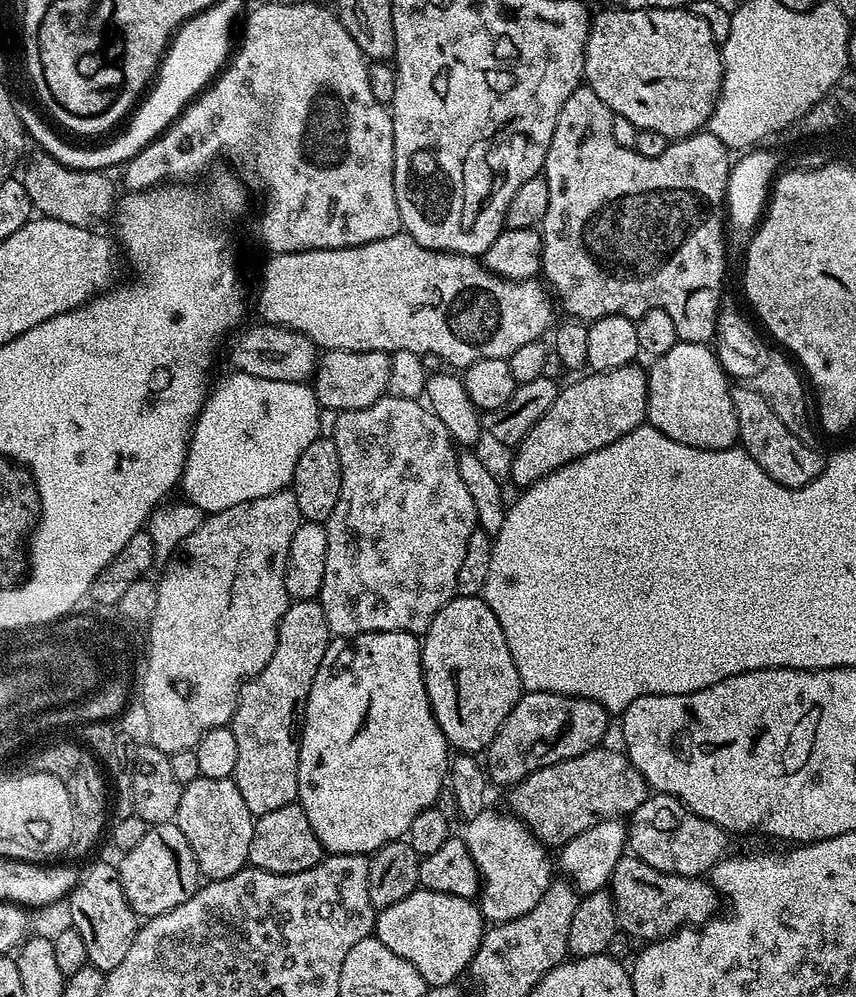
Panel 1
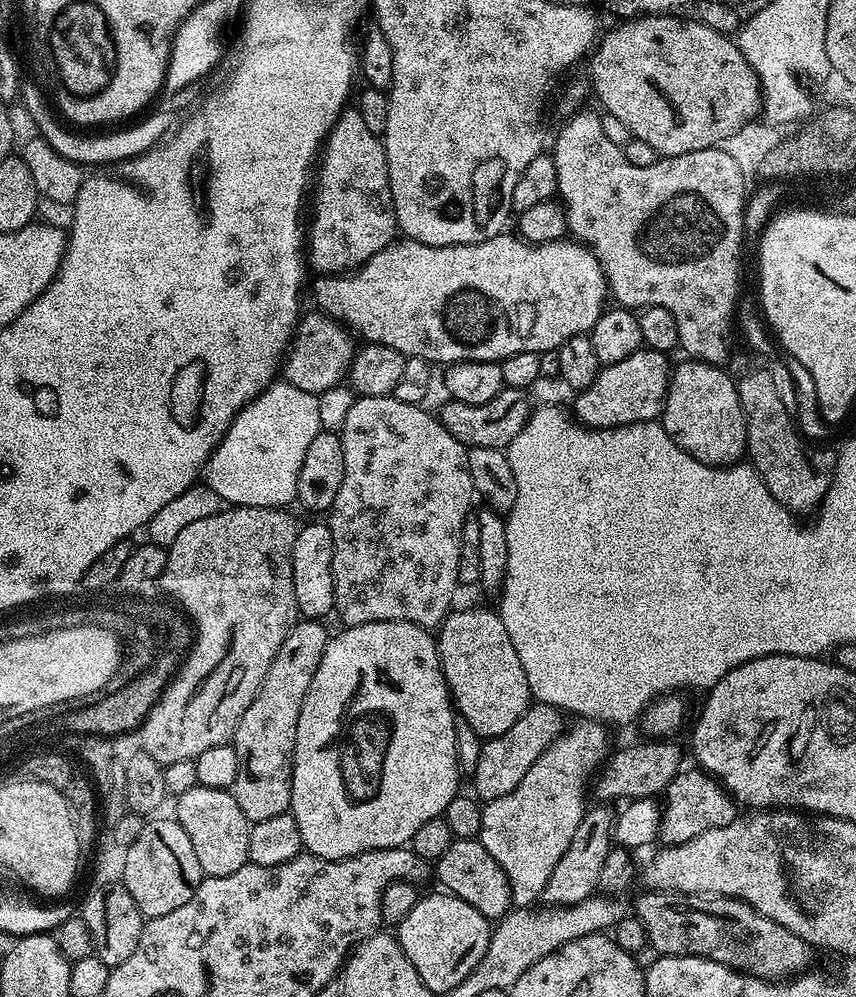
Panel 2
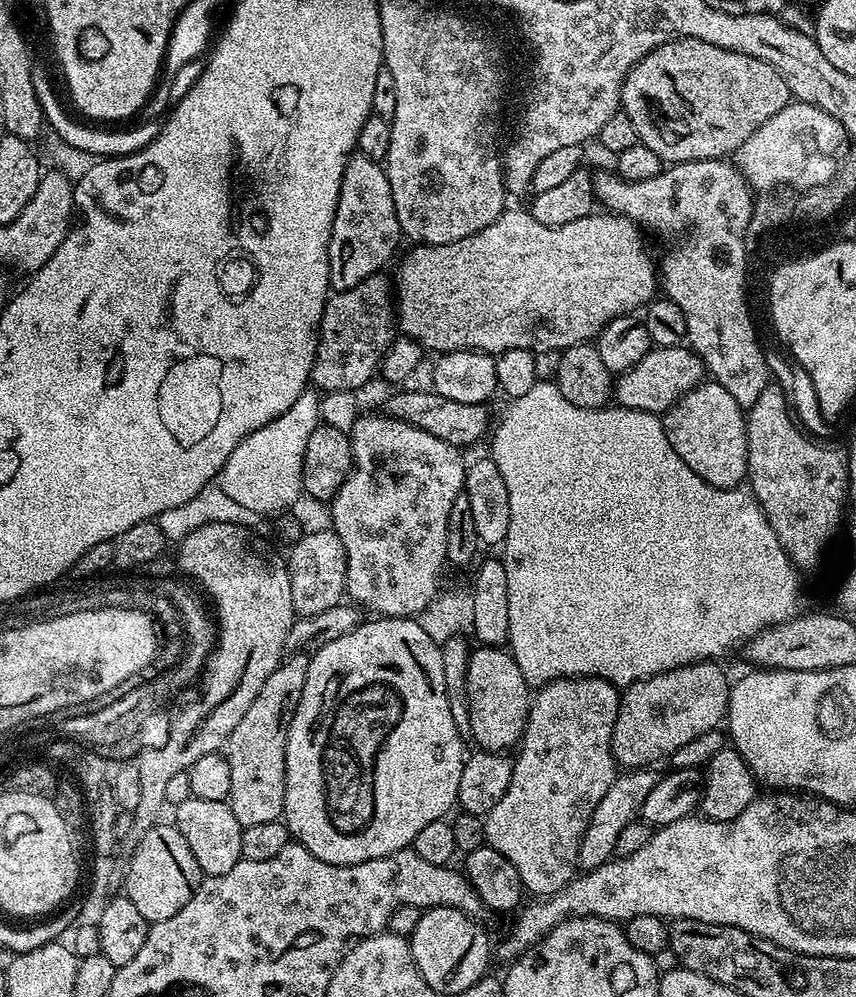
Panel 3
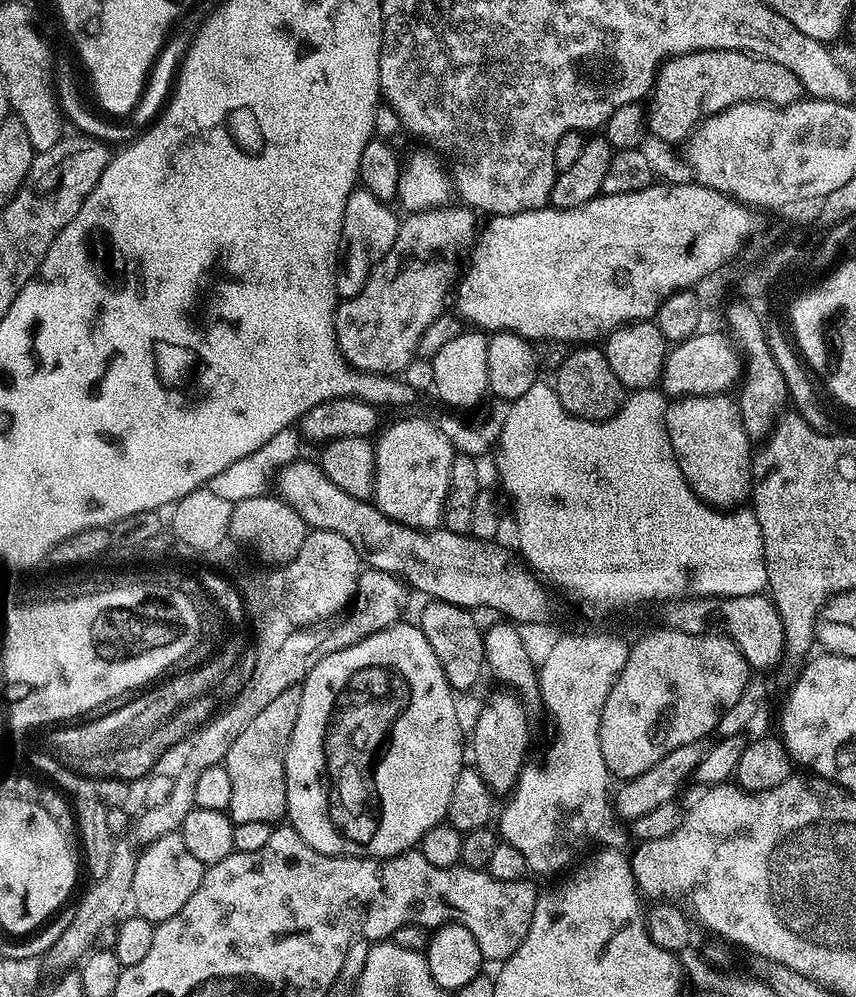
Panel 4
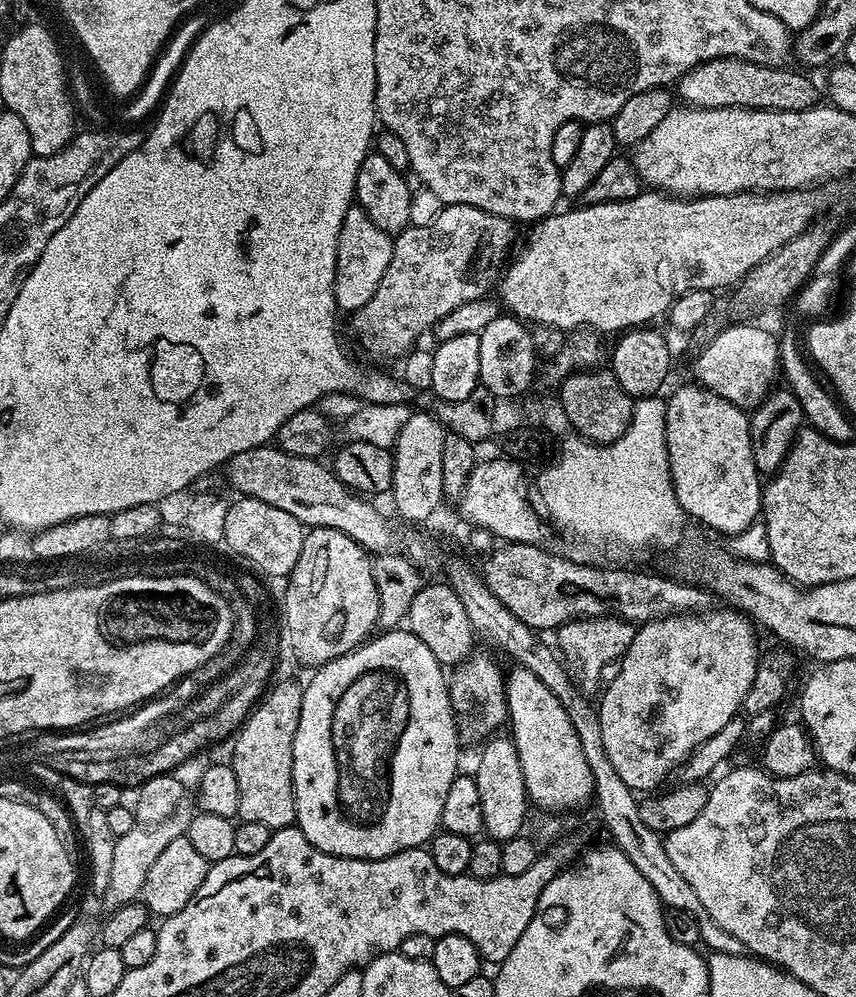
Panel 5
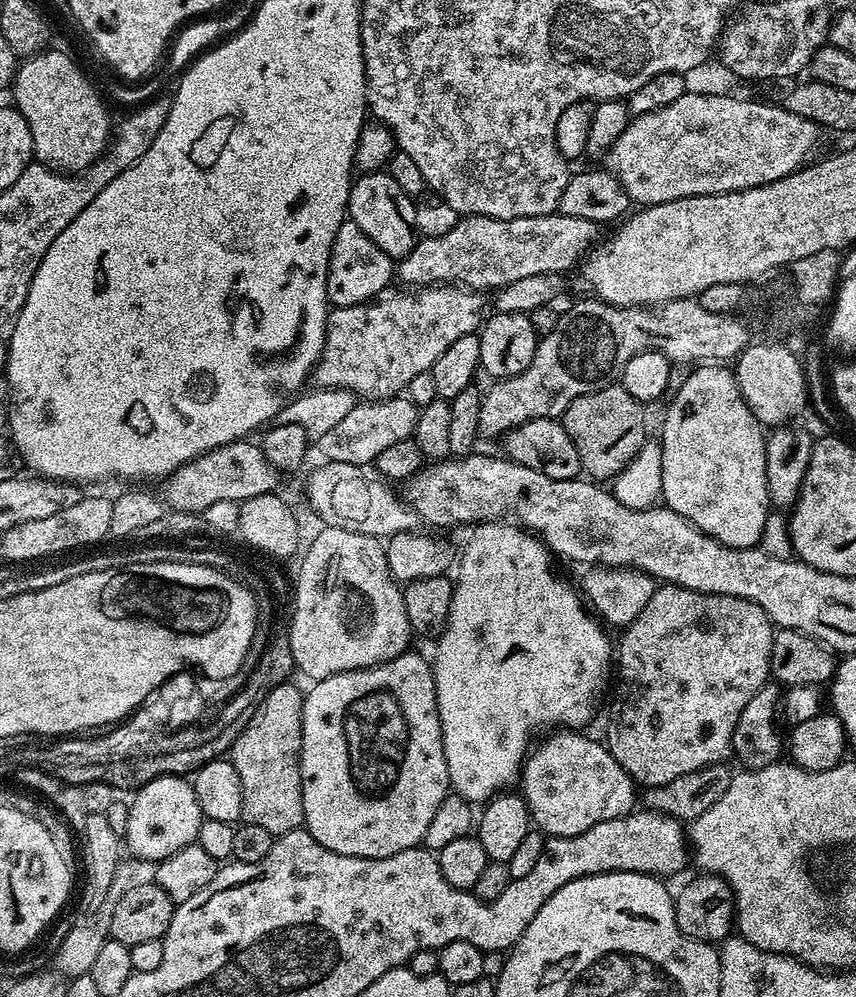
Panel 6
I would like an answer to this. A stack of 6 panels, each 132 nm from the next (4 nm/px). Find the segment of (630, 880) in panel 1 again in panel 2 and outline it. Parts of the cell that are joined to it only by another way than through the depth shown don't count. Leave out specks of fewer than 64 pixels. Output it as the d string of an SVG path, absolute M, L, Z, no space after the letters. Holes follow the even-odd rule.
M641 891L634 915L642 922L653 953L661 956L701 956L725 964L759 980L783 981L809 971L813 949L798 934L758 914L749 904L731 896L701 899L700 908L680 908L677 893Z

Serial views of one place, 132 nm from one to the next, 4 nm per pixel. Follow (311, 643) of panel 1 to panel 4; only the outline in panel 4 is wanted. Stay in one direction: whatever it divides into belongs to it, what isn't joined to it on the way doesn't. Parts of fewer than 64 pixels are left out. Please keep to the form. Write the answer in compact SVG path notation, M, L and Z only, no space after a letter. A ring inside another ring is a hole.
M295 684L282 690L282 694L259 711L250 726L234 738L223 762L226 774L230 774L230 806L226 812L233 824L266 822L275 825L285 819L288 803L284 752L288 749L290 734L294 734L294 722L298 722L301 706L302 687Z

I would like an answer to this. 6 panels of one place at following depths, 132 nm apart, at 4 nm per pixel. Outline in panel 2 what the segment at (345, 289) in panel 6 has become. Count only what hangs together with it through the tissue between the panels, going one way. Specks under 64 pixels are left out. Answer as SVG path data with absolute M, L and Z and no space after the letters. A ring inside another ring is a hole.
M358 110L341 112L328 133L318 160L314 196L315 192L316 201L310 204L312 225L306 228L306 260L316 274L351 272L397 239L384 145L381 137L362 122Z

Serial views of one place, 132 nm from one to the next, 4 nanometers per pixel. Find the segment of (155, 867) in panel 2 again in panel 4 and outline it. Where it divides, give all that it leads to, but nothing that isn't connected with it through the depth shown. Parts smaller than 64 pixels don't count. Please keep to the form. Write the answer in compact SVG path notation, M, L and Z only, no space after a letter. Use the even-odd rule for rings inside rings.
M171 832L160 836L147 845L136 857L134 866L134 886L131 903L135 915L153 922L169 920L186 902L190 902L190 894L198 890L202 882L206 865L198 862L190 850L186 850L186 842L177 833ZM136 904L136 908L135 908Z

